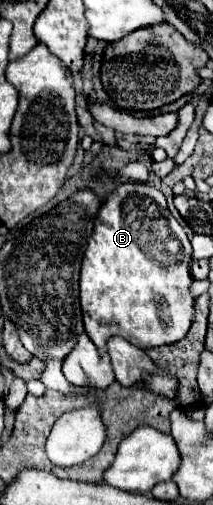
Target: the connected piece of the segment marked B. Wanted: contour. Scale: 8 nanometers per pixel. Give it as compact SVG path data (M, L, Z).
M125 183L125 185L117 185L117 189L105 199L105 203L99 209L99 215L95 219L95 229L93 235L89 239L85 257L83 257L83 265L81 265L81 309L83 309L83 323L85 323L85 331L89 333L89 339L97 345L99 353L107 351L107 339L109 337L125 337L129 343L141 347L141 349L151 349L151 347L159 347L159 345L171 345L181 341L187 331L191 329L191 323L195 319L195 297L191 295L191 283L193 283L193 275L191 275L191 243L187 239L187 233L183 231L183 227L175 221L175 217L171 217L167 203L165 203L165 195L149 185L141 185L141 183Z

